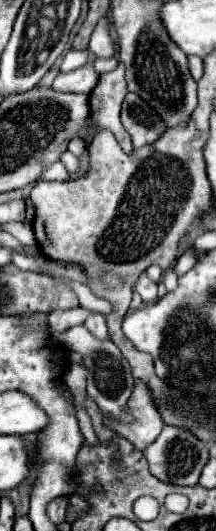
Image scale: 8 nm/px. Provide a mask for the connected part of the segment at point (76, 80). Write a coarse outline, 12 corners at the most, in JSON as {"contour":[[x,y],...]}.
{"contour":[[94,55],[76,71],[60,73],[54,89],[90,93],[98,81]]}

